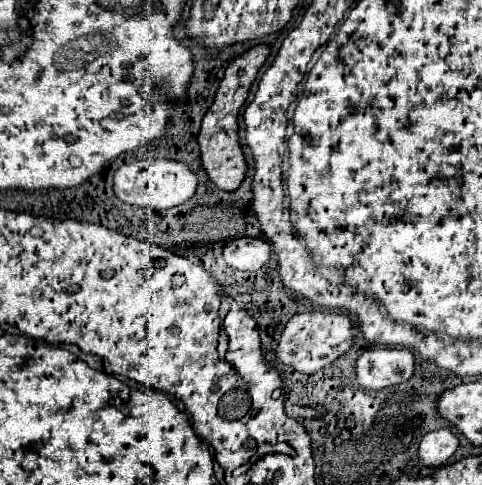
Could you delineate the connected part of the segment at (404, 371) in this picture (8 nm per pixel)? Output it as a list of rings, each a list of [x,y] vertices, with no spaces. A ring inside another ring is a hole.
[[[367,349],[357,359],[357,381],[365,389],[385,389],[411,379],[415,357],[409,349]]]

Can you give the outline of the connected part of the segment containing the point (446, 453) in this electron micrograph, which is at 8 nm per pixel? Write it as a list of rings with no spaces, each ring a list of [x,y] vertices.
[[[437,429],[423,437],[419,447],[419,459],[425,467],[443,465],[459,447],[459,437],[449,429]]]

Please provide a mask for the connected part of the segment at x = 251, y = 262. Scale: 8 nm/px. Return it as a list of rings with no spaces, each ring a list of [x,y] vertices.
[[[257,237],[233,239],[225,245],[223,257],[227,265],[239,271],[259,271],[271,259],[271,247],[267,241]]]

